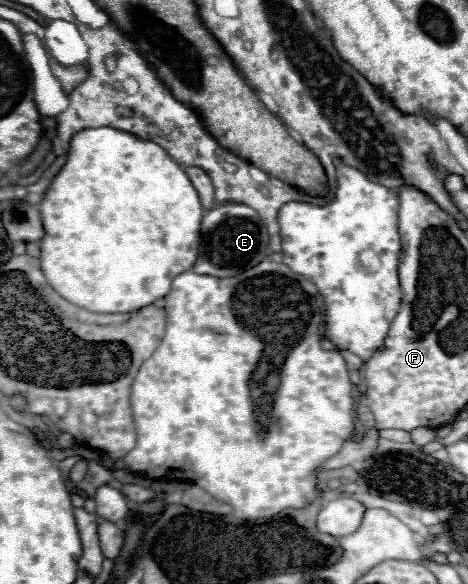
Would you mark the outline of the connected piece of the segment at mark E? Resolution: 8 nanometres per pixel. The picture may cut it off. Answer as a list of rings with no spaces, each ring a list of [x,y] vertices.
[[[222,203],[208,211],[202,219],[202,243],[200,257],[192,271],[214,275],[214,277],[234,277],[244,269],[258,265],[268,255],[268,231],[258,213],[244,203]]]

